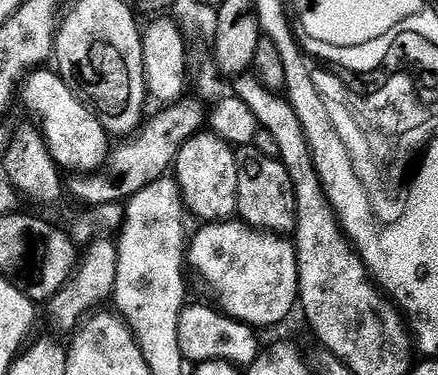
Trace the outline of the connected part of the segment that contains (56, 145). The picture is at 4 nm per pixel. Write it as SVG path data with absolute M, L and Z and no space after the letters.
M48 67L33 69L22 82L24 105L40 120L39 132L56 164L66 171L91 173L99 169L108 158L110 134L100 122L99 116L81 100L78 93L76 98L75 92L77 90L59 72L52 70L51 73Z

